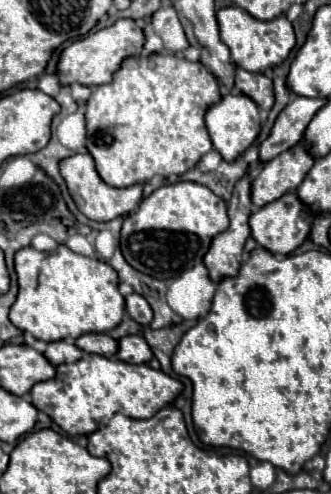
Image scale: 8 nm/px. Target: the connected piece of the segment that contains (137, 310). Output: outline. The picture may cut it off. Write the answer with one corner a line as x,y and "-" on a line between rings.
132,293
132,295
126,297
126,313
136,323
140,323
144,327
150,325
150,321
152,321
152,309
150,309
148,301
142,295
138,295
138,293

